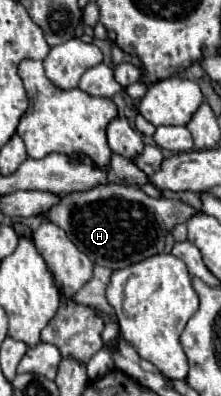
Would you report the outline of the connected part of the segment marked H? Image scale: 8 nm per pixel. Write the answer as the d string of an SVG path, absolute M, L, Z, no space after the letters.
M108 182L84 192L64 194L60 196L58 204L40 216L60 226L76 244L76 248L84 252L94 264L106 266L110 270L120 270L150 256L162 254L166 234L170 234L176 224L188 222L194 214L196 210L180 200L164 196L150 198L138 186Z

